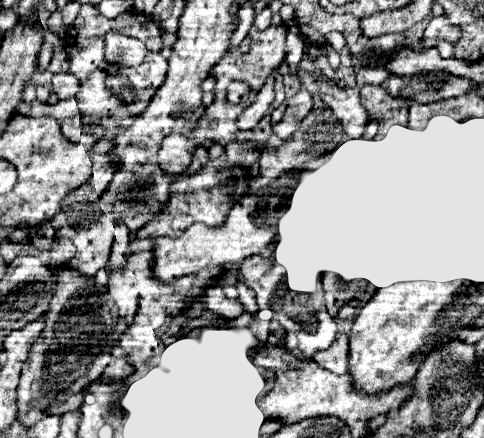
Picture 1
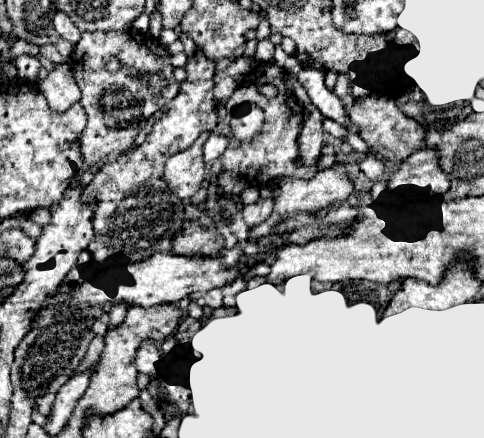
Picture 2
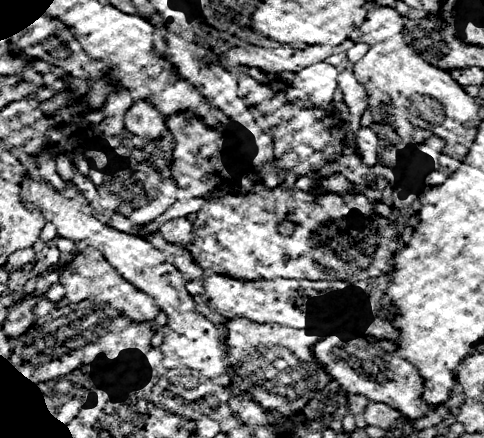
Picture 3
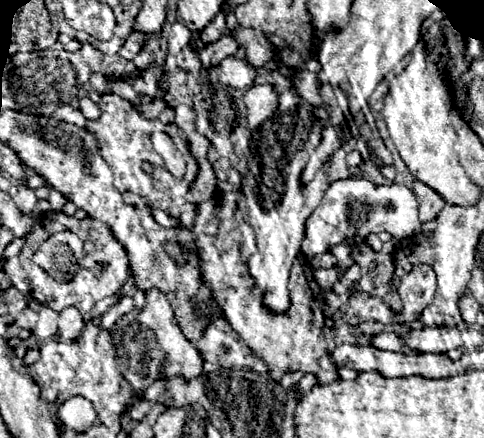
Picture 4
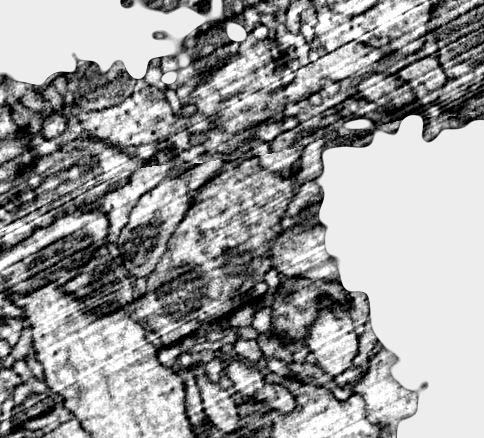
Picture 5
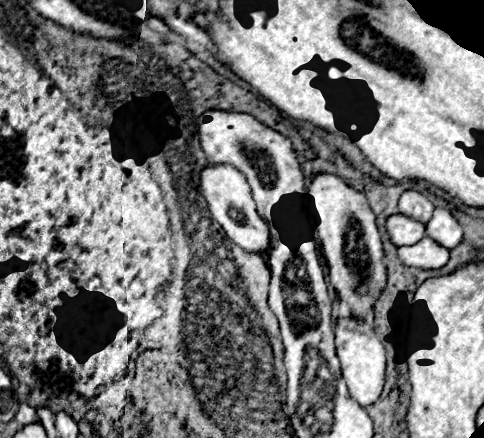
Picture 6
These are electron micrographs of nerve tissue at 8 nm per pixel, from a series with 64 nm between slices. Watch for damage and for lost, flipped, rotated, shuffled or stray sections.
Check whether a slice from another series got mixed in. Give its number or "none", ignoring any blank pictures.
6

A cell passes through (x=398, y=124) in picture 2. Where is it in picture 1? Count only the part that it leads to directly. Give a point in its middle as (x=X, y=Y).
(x=392, y=114)

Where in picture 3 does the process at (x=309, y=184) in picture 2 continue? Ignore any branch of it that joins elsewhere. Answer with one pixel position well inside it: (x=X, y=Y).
(x=142, y=117)

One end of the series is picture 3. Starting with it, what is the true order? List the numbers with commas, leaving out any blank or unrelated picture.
3, 5, 4, 1, 2

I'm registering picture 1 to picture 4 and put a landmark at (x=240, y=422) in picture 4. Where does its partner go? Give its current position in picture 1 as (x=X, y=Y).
(x=67, y=327)

